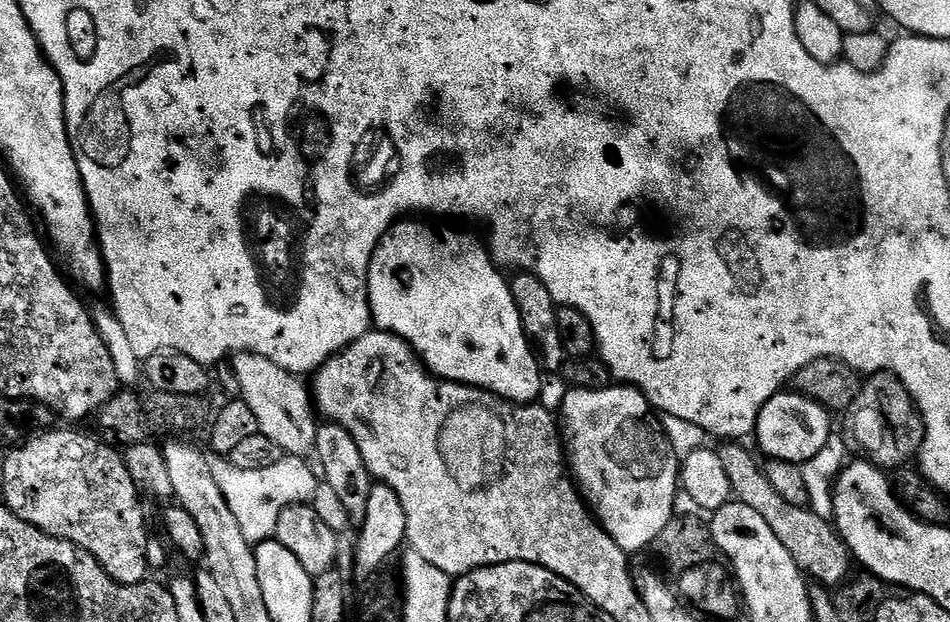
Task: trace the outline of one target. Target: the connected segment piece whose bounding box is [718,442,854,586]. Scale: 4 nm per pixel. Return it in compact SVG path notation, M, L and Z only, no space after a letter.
M724 442L718 448L722 467L730 477L733 497L739 503L750 506L750 510L755 510L766 521L766 526L770 526L770 530L774 530L778 537L778 542L790 550L790 558L794 558L809 581L820 586L843 585L849 579L848 570L854 566L844 539L836 533L831 523L818 518L810 507L794 506L774 491L774 486L770 486L770 480L764 474L761 461L756 461L744 446L740 442Z

